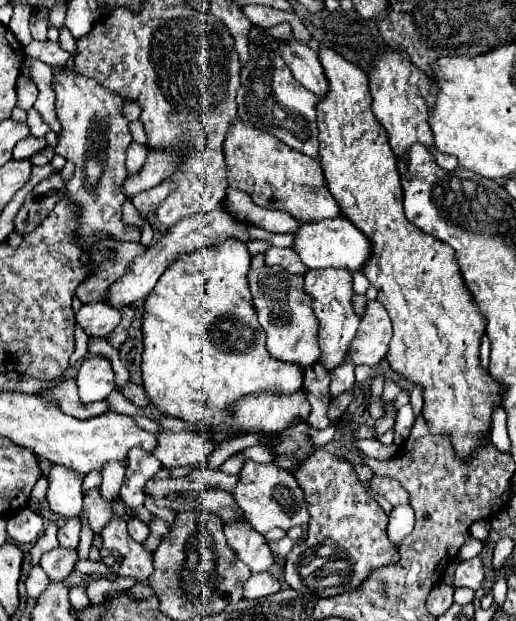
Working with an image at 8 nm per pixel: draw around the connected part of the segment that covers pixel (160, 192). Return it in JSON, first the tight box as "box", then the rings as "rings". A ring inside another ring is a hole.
{"box":[130,182,174,218],"rings":[[[162,182],[162,184],[154,186],[154,188],[146,190],[146,192],[138,192],[136,196],[132,196],[130,200],[136,206],[140,218],[148,218],[150,214],[154,214],[156,208],[158,208],[158,204],[172,192],[172,188],[174,188],[174,184]]]}

